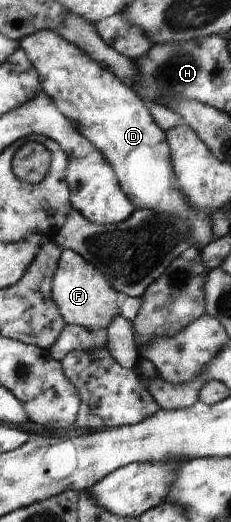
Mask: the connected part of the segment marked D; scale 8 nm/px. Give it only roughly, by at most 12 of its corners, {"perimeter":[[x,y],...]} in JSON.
{"perimeter":[[52,29],[22,43],[44,90],[138,209],[214,227],[128,81]]}

